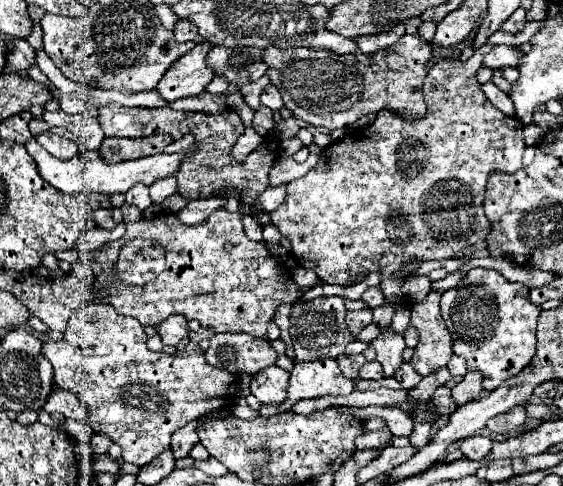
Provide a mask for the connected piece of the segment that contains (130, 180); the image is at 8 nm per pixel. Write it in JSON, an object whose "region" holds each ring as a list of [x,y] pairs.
{"region":[[[37,140],[27,142],[27,152],[35,160],[37,170],[45,182],[49,182],[53,188],[57,188],[63,194],[81,194],[81,192],[99,192],[99,194],[117,194],[117,192],[127,192],[133,184],[153,184],[157,178],[173,176],[183,160],[183,156],[189,152],[177,152],[177,154],[155,154],[139,160],[129,160],[129,162],[117,162],[117,164],[105,164],[99,156],[99,152],[79,152],[73,160],[57,160],[51,156]]]}

